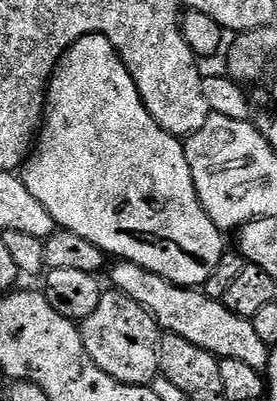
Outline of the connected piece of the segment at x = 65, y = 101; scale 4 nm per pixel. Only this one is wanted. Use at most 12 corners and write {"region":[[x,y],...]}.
{"region":[[80,36],[24,164],[58,228],[180,287],[226,236],[111,41]]}

